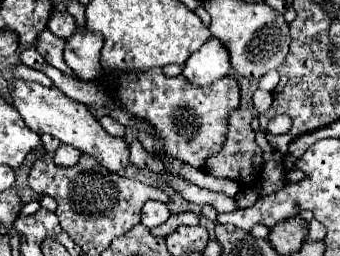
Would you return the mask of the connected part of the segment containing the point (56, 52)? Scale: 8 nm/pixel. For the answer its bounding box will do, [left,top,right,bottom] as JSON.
[36,29,76,77]

